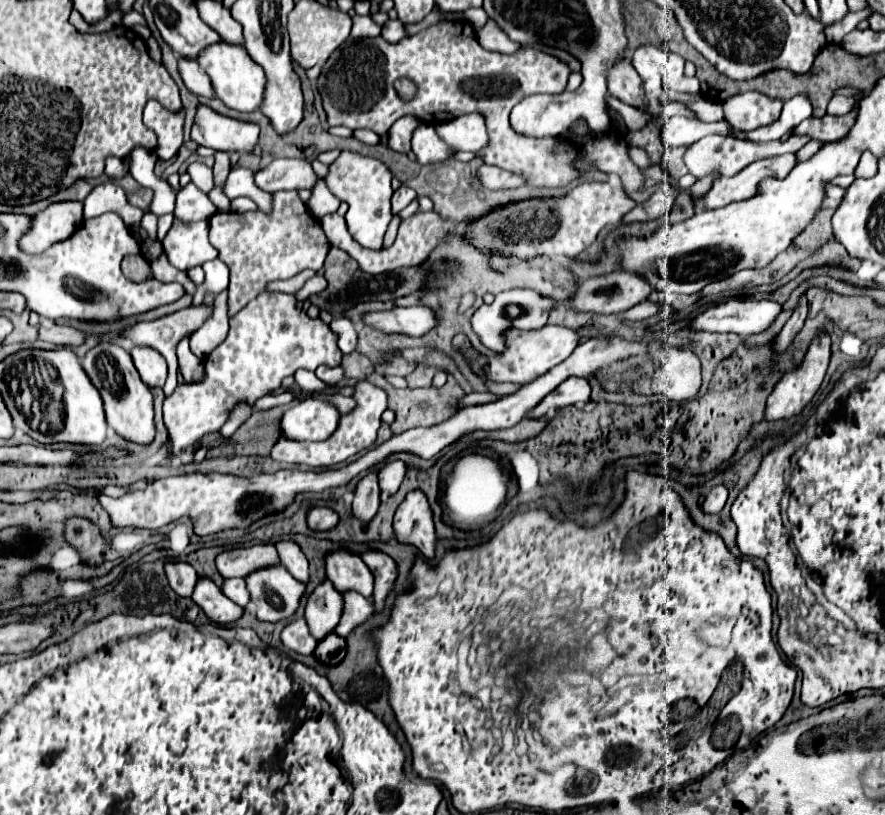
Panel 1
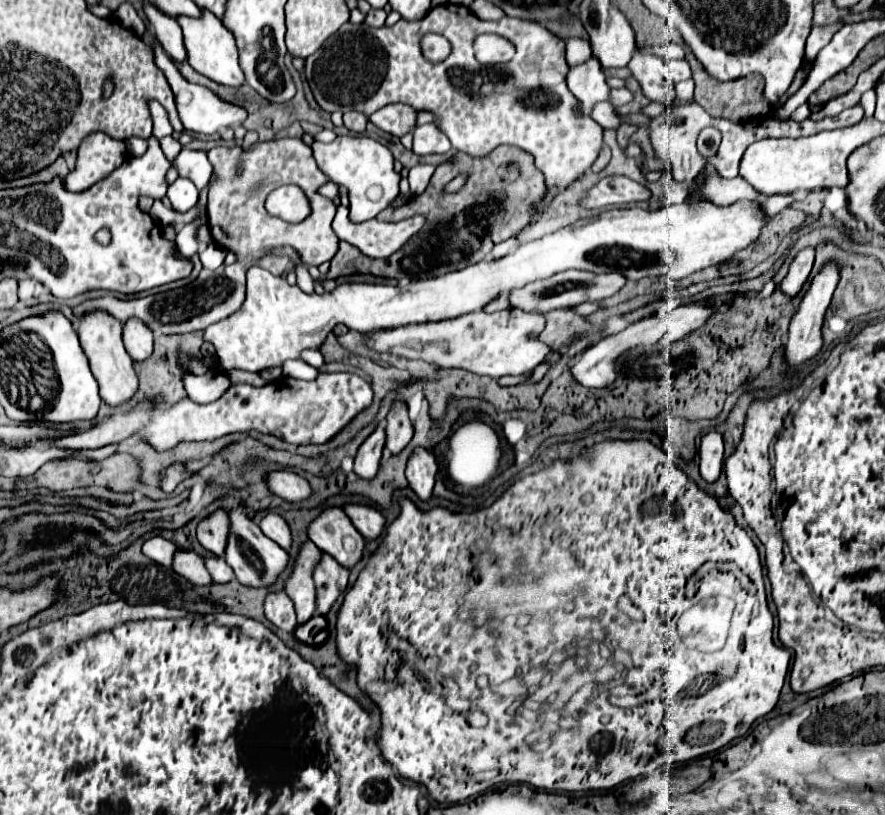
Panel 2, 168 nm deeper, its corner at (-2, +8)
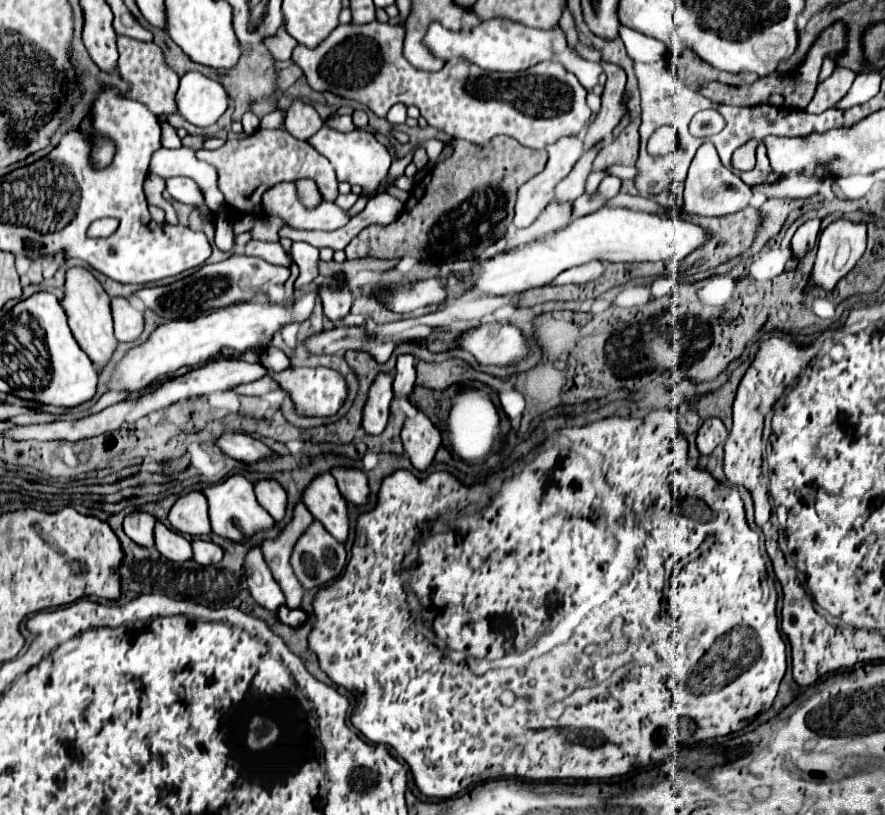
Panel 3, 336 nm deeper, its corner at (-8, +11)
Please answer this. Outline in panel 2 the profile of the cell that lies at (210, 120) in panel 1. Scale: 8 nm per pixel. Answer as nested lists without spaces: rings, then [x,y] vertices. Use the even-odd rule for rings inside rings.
[[[146,32],[144,38],[148,44],[152,44],[154,52],[156,52],[156,64],[164,70],[166,78],[168,78],[168,84],[176,96],[176,108],[178,108],[178,116],[180,116],[180,122],[184,124],[184,130],[188,132],[196,132],[196,134],[216,134],[228,126],[234,126],[234,124],[242,124],[246,120],[246,110],[242,106],[236,106],[232,102],[226,102],[222,98],[218,98],[210,88],[206,86],[200,86],[200,84],[192,84],[188,82],[178,70],[176,66],[172,64],[170,56],[166,56],[162,52],[162,46],[154,40],[152,32]]]

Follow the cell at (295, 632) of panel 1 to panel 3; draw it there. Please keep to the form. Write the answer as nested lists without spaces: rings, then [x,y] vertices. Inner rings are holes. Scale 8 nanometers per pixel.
[[[254,547],[248,557],[246,557],[246,567],[248,567],[248,587],[250,587],[250,595],[266,609],[274,611],[280,609],[280,605],[286,605],[286,597],[280,589],[280,585],[276,583],[276,579],[272,577],[264,555],[260,553],[258,547]]]

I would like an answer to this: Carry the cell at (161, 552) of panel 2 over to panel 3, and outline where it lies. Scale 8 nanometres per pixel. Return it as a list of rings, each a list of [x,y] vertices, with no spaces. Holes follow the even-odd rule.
[[[132,513],[124,519],[124,533],[140,547],[150,547],[154,549],[154,525],[156,519],[148,513]]]

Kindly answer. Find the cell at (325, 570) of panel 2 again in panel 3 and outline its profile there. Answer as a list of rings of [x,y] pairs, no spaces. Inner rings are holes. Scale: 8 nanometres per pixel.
[[[314,521],[294,547],[292,567],[304,589],[320,589],[342,577],[346,569],[346,549]]]

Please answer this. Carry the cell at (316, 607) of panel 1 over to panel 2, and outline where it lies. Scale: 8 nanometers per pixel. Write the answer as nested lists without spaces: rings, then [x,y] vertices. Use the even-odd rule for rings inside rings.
[[[306,540],[300,546],[300,552],[298,552],[298,558],[294,560],[294,568],[292,568],[290,576],[284,582],[284,592],[294,602],[298,622],[310,620],[316,610],[314,582],[310,580],[310,572],[314,570],[318,556],[320,556],[320,550],[312,544],[312,540]]]

